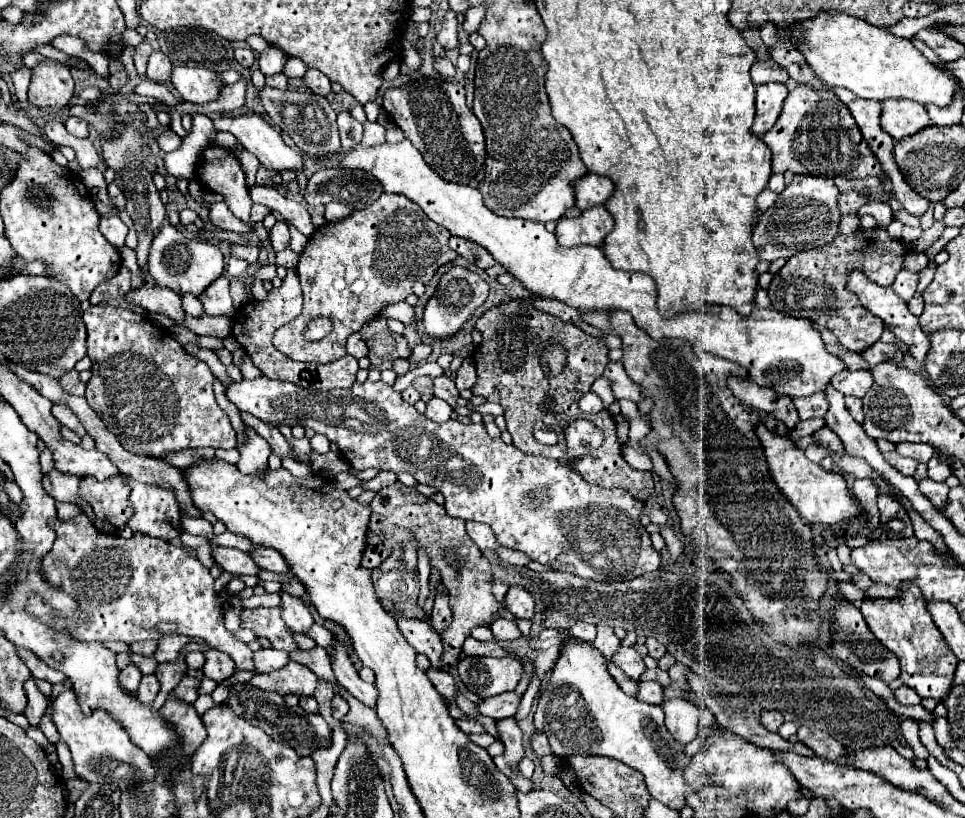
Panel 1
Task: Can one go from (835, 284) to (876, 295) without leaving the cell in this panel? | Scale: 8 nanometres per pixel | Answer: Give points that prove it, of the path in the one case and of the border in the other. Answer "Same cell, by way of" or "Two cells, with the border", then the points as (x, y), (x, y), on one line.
Two cells, with the border (875, 315), (871, 314), (861, 304), (861, 301), (855, 294), (847, 290), (846, 283), (848, 282), (849, 274), (853, 270), (858, 270)

